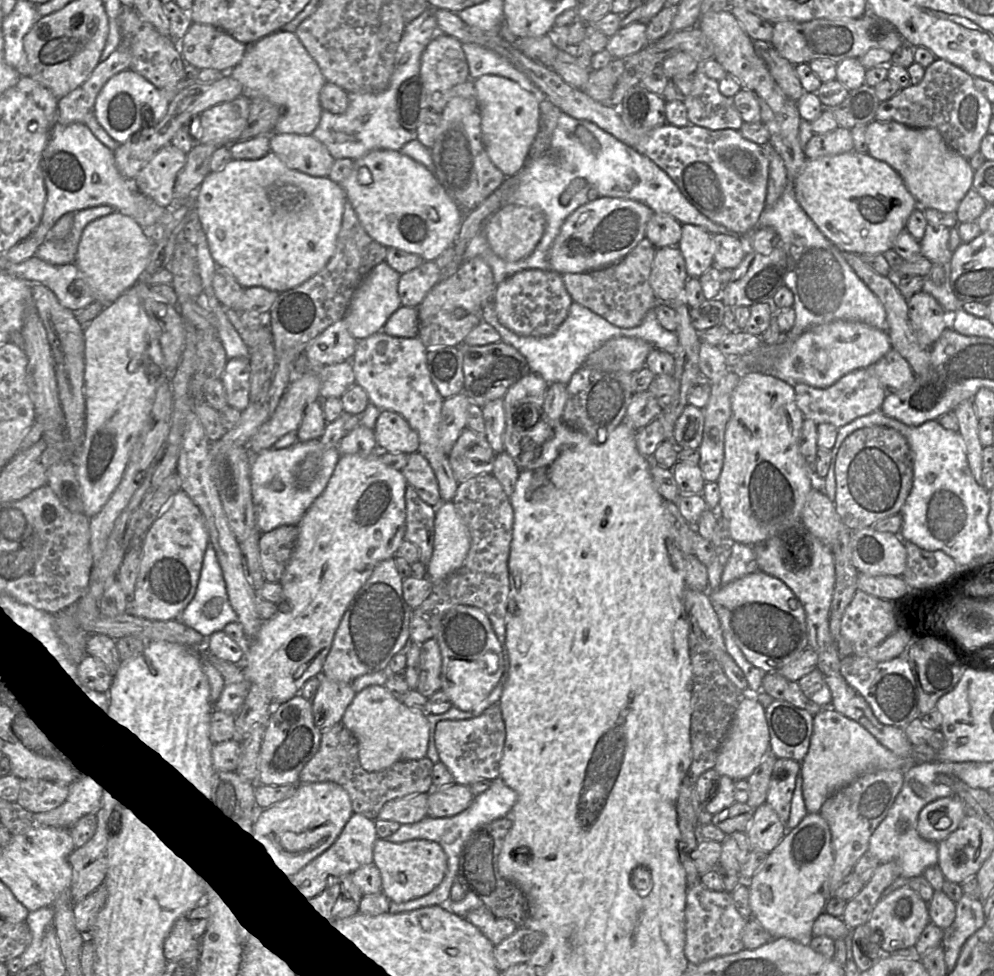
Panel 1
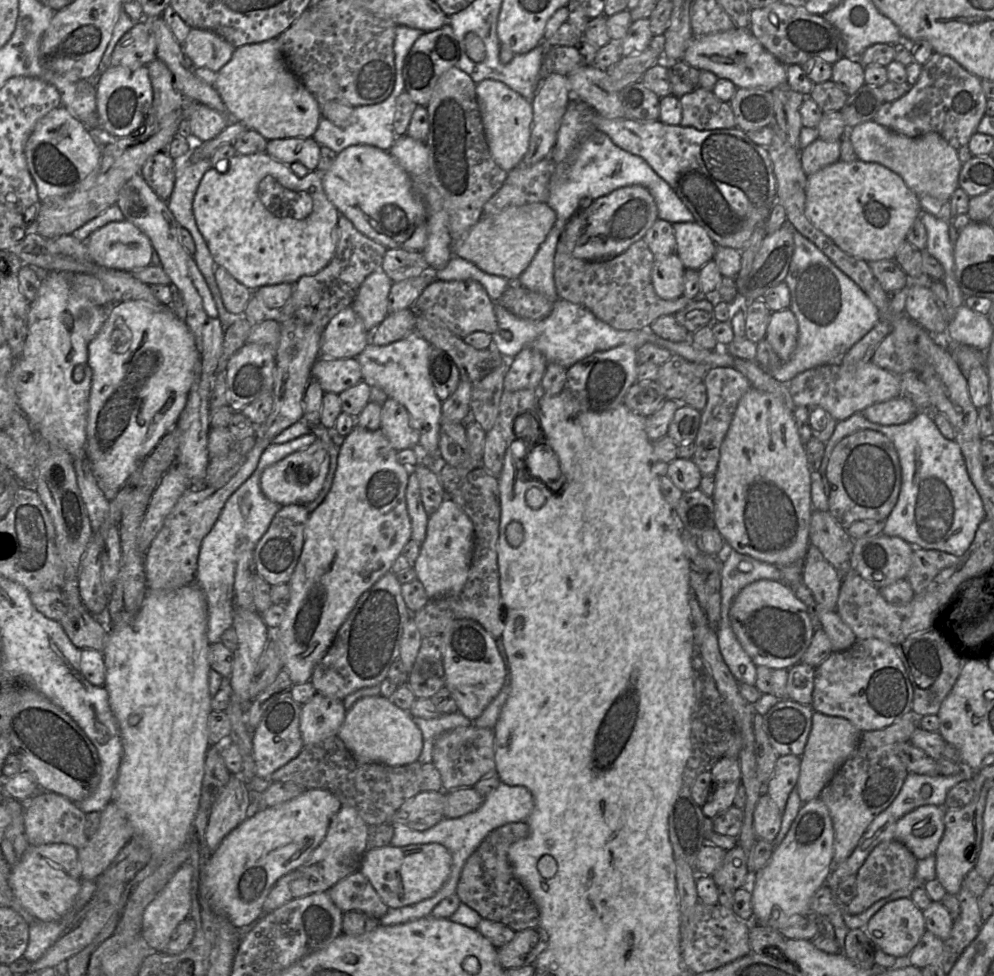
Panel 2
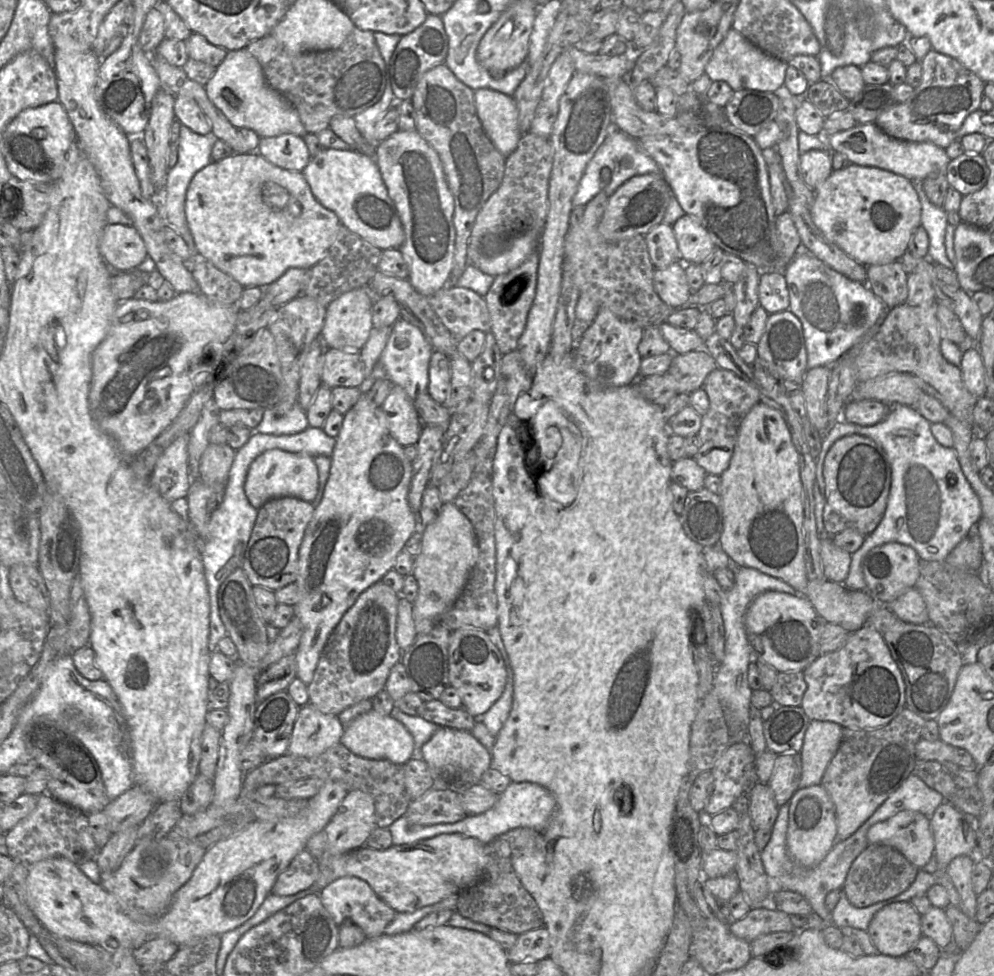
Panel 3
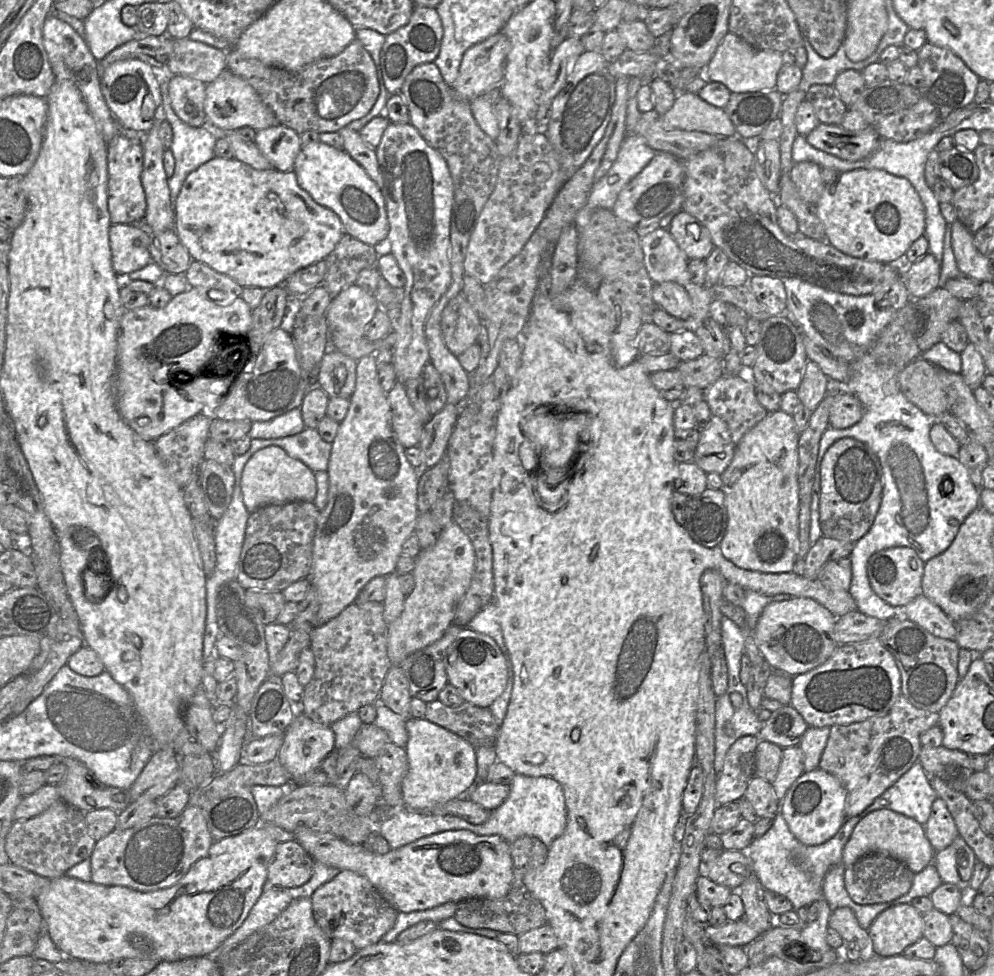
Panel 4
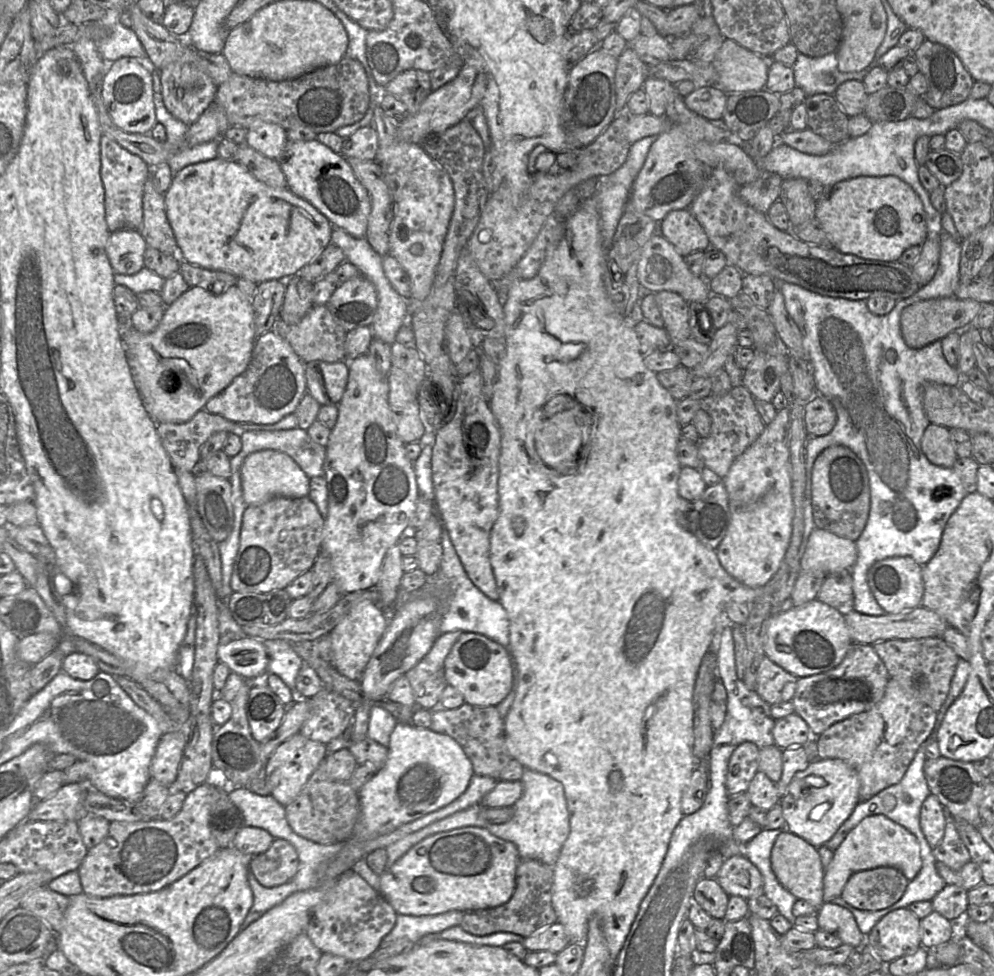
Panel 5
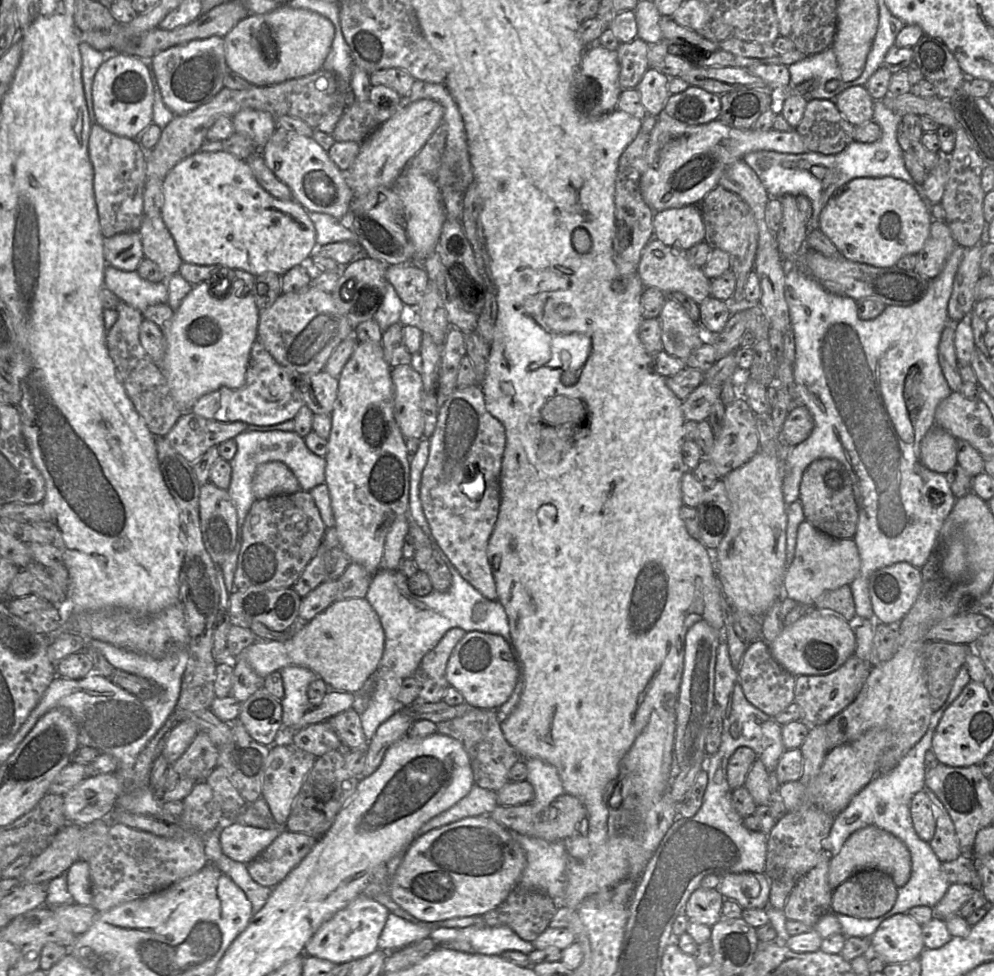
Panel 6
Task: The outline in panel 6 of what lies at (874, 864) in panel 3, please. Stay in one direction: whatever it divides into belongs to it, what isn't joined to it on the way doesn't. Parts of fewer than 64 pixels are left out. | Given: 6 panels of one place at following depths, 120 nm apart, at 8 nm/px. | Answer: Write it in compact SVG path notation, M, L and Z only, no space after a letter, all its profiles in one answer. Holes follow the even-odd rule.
M878 869L863 870L851 876L833 891L831 910L854 918L874 919L890 911L897 896L898 887L890 875Z

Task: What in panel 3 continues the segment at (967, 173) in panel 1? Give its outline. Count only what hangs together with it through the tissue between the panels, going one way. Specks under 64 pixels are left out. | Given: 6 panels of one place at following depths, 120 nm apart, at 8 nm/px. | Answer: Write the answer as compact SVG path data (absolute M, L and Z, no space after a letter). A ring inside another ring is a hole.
M874 122L856 124L848 130L826 136L834 152L844 154L849 164L878 167L902 175L909 180L924 180L929 172L938 169L938 173L947 175L950 158L945 149L931 142L913 142L897 139L885 133Z

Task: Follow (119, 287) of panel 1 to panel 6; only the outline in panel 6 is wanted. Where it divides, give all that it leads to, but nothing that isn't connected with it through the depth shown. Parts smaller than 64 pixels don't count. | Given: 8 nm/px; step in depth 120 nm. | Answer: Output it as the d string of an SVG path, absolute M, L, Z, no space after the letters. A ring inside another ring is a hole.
M125 232L105 239L104 255L107 265L125 272L138 269L144 258L138 232Z

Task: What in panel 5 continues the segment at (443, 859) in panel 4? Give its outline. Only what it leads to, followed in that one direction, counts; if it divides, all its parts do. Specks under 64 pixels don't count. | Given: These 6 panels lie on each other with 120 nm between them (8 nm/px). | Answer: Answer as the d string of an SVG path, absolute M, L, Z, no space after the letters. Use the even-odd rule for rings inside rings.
M481 827L437 833L413 846L380 875L380 893L397 914L425 916L507 903L516 887L520 855L516 846Z

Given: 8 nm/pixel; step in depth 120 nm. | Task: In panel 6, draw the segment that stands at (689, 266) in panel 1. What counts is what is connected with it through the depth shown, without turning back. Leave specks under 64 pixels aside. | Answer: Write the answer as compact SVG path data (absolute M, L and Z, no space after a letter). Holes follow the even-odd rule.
M698 205L654 212L653 236L667 246L684 251L703 242L705 228Z

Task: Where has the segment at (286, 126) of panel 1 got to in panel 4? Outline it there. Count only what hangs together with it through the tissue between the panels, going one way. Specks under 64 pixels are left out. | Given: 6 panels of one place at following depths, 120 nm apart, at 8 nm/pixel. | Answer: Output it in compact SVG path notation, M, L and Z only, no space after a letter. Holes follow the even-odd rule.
M227 68L206 85L204 111L206 125L215 132L231 131L241 127L250 127L257 131L279 124L274 113L263 103L255 89Z

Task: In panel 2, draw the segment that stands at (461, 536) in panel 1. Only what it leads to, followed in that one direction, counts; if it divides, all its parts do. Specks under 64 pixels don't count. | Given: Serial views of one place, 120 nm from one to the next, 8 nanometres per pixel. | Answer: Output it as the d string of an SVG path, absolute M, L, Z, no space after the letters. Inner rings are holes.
M450 497L445 498L437 511L429 516L425 540L420 545L419 555L412 566L429 599L456 595L462 591L469 574L473 551L474 528L471 520Z

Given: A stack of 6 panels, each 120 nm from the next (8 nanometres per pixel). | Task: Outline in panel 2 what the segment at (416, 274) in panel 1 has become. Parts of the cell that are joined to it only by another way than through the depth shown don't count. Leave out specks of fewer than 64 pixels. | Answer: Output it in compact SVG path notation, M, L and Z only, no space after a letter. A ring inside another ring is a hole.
M428 267L417 277L393 283L388 295L388 314L414 307L424 289L436 279L436 272Z

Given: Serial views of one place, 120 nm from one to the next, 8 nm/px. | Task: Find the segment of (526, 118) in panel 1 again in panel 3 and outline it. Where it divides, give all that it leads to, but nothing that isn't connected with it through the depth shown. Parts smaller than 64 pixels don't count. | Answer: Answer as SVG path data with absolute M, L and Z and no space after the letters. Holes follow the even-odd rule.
M480 88L474 91L474 103L486 135L506 158L516 149L523 135L518 126L518 110L513 97Z

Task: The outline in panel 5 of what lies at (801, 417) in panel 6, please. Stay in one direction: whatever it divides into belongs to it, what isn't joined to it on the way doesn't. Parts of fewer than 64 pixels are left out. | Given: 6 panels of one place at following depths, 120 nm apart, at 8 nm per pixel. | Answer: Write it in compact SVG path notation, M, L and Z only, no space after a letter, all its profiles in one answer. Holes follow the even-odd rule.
M816 394L805 405L805 428L810 437L828 434L836 424L837 415L833 405Z

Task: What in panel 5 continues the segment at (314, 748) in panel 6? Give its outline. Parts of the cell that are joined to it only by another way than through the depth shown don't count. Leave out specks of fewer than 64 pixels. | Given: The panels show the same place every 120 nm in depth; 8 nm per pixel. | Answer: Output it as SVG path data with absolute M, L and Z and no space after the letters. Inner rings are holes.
M323 687L307 700L310 716L300 730L304 737L327 745L352 727L356 705L347 698Z

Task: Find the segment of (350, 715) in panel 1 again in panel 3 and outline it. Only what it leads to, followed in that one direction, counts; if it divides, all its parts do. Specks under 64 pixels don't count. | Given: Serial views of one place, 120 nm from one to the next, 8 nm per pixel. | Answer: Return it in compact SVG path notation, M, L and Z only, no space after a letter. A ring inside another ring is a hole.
M370 710L351 721L341 737L342 743L353 754L371 760L387 760L391 763L404 765L414 751L414 739L407 728L390 715L381 715Z

